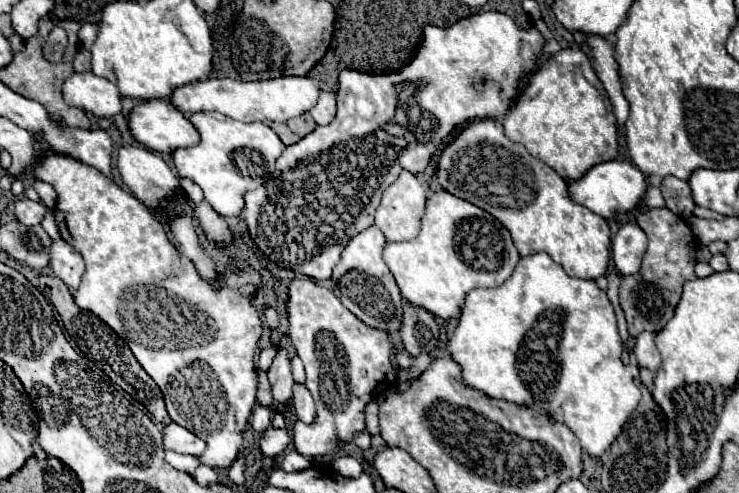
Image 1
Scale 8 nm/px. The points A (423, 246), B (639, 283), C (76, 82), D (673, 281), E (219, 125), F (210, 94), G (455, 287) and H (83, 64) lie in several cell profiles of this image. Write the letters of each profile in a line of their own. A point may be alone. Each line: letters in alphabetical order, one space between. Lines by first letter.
A G
B D
C
E
F
H

